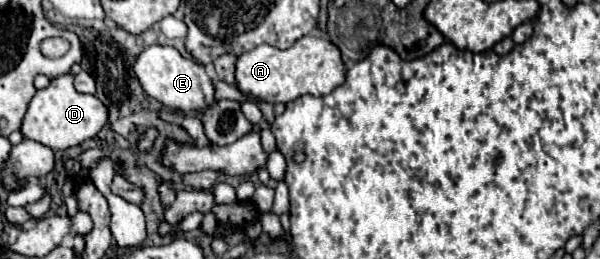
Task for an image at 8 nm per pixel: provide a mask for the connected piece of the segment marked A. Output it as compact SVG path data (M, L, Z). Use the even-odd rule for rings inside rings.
M307 34L285 50L261 44L241 54L235 62L235 82L243 94L249 94L257 100L265 100L269 104L287 104L303 94L329 94L333 88L345 82L345 66L337 46L333 46L329 40Z

